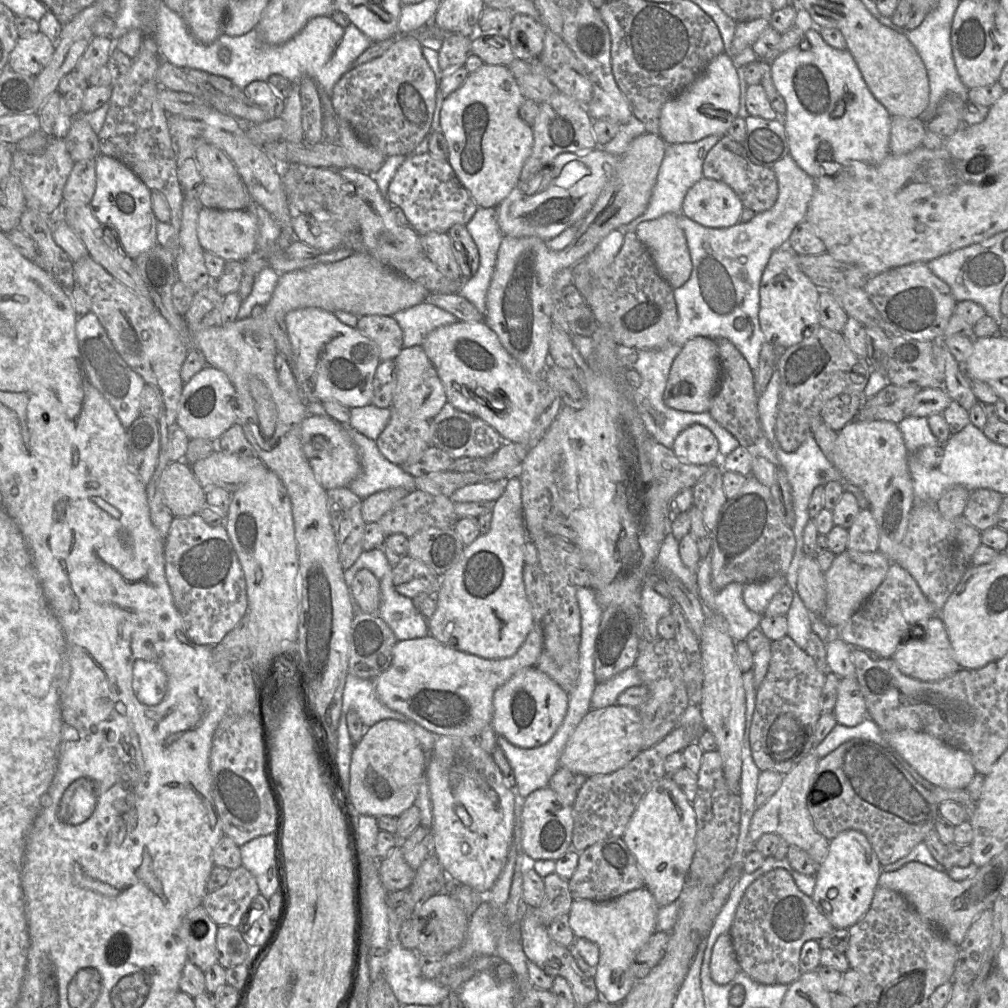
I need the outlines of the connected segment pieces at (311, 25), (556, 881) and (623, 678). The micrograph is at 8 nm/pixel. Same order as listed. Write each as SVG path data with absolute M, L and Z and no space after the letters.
M317 16L312 18L311 20L308 21L308 23L304 26L304 28L296 34L294 37L292 37L290 40L283 44L278 44L278 45L271 45L263 42L257 33L256 28L249 31L248 33L241 35L241 36L230 36L222 33L220 35L220 45L219 46L227 46L227 49L233 48L234 53L233 53L233 58L232 62L230 64L227 64L227 74L218 74L218 73L212 73L212 75L220 76L223 78L226 78L230 80L232 83L234 83L236 86L239 88L243 89L245 88L249 83L253 81L267 81L267 79L274 74L279 74L287 78L291 83L300 83L301 79L303 77L311 77L313 78L320 89L325 92L326 94L330 95L333 87L335 86L336 82L350 69L352 68L353 62L359 57L359 55L365 51L373 41L368 38L363 32L361 32L354 24L350 23L346 27L342 27L335 23L330 16Z
M553 872L543 878L545 895L533 912L539 921L549 926L557 917L569 914L573 898L570 894L568 880Z
M635 665L623 670L605 682L597 683L591 697L591 709L617 704L617 698L624 690L641 685L641 683L642 681Z

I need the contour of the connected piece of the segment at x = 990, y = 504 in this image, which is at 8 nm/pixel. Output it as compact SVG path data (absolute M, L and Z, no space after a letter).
M990 489L973 490L969 494L962 517L980 532L993 528L1002 498L1000 493Z

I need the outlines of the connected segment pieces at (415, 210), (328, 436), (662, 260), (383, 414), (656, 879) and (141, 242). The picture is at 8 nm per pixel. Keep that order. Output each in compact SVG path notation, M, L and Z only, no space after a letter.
M425 152L407 154L389 183L386 195L391 204L399 206L410 226L418 233L447 232L455 224L466 225L478 206L468 190L460 183L447 160Z
M308 415L302 422L301 443L315 477L325 490L348 487L360 474L360 460L351 436L345 426L332 418Z
M677 213L644 221L635 233L651 254L660 275L673 289L687 282L692 261L685 233L678 225Z
M372 404L350 408L349 425L370 440L376 440L387 426L390 408L378 408Z
M670 776L662 777L643 796L625 828L622 839L636 859L645 888L651 892L659 907L676 901L683 889L696 848L696 831L693 805Z
M99 153L95 157L96 186L89 203L94 217L113 231L126 255L135 259L157 244L156 219L151 205L151 189L124 163Z

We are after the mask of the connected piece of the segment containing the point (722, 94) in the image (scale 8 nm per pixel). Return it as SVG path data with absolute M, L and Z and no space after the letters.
M725 53L716 56L703 73L679 95L667 101L660 114L660 136L667 144L694 143L711 135L726 135L740 108L740 82L731 58Z

